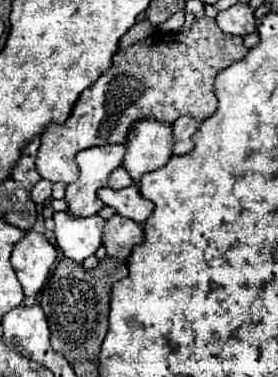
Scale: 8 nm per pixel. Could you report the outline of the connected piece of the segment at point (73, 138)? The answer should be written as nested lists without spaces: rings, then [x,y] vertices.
[[[212,17],[194,21],[188,31],[156,31],[154,35],[120,49],[114,55],[112,67],[80,95],[66,123],[50,123],[44,129],[36,157],[40,177],[52,183],[76,181],[76,153],[96,145],[124,143],[128,129],[136,121],[152,119],[172,125],[184,115],[204,121],[216,111],[216,107],[212,107],[212,89],[218,71],[242,59],[246,53],[248,47],[244,45],[244,39],[220,31]]]

